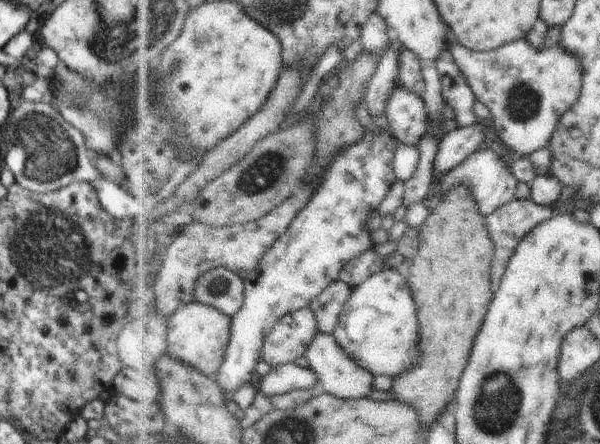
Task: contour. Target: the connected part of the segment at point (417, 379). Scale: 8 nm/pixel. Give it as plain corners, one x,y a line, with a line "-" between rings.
467,186
455,188
441,200
438,208
430,211
427,220
421,226
422,240
419,255
412,260
410,268
410,286
417,306
421,310
421,350
423,357
408,372
394,379
393,400
409,404
420,412
420,422
424,426
435,426
448,412
454,402
455,394
464,381
465,372
472,361
472,353
477,338
484,329
489,312
496,298
493,287
496,244
492,240
485,217
477,204
472,191

